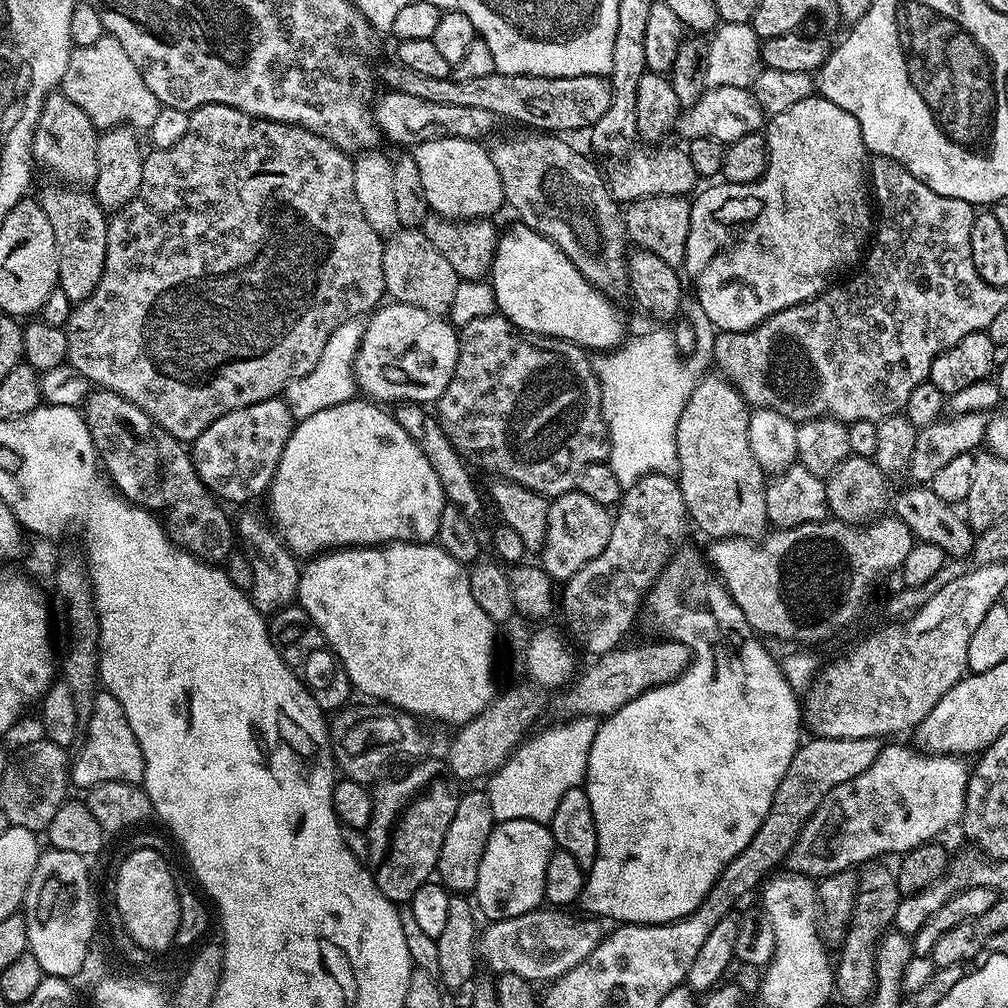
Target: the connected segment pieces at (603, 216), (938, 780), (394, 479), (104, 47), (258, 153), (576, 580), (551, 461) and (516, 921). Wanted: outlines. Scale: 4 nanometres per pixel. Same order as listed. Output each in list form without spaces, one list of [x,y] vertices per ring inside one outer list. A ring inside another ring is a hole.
[[[528,134],[525,140],[508,140],[490,155],[498,174],[502,178],[502,190],[507,207],[516,211],[516,216],[525,228],[532,228],[540,236],[552,240],[570,258],[572,267],[580,271],[580,276],[605,298],[619,302],[629,295],[628,261],[629,245],[626,243],[624,218],[621,205],[615,200],[609,185],[600,177],[600,172],[579,152],[567,144],[567,139],[556,134]]]
[[[892,744],[889,748],[888,745],[881,747],[878,758],[874,758],[874,762],[866,771],[858,774],[852,780],[842,782],[824,795],[824,800],[812,811],[811,816],[809,816],[806,823],[804,823],[804,829],[800,831],[800,836],[797,837],[796,844],[788,851],[786,864],[792,867],[789,869],[791,869],[793,873],[801,876],[823,878],[825,876],[832,876],[835,872],[849,871],[853,866],[856,866],[852,864],[862,864],[866,860],[870,860],[878,855],[879,852],[896,852],[895,854],[903,854],[910,848],[917,848],[919,844],[935,841],[937,837],[939,837],[936,835],[938,835],[947,824],[952,824],[955,820],[957,823],[957,821],[963,817],[964,795],[968,789],[968,777],[970,775],[969,769],[967,767],[964,769],[965,761],[955,756],[926,756],[913,750],[911,747],[908,748],[903,748],[900,744]]]
[[[353,398],[341,405],[330,406],[329,409],[319,410],[316,414],[306,417],[293,427],[292,437],[286,442],[282,450],[282,458],[276,467],[276,473],[266,493],[268,508],[272,511],[271,523],[274,525],[284,545],[292,551],[297,558],[312,558],[317,554],[323,554],[329,550],[342,548],[359,548],[361,546],[383,546],[393,542],[415,542],[426,544],[435,541],[438,534],[438,518],[442,518],[442,510],[445,506],[444,491],[438,482],[438,474],[434,474],[434,466],[426,462],[426,454],[414,446],[410,434],[398,426],[393,415],[383,412],[380,408],[374,408],[360,398]]]
[[[107,34],[98,38],[94,46],[73,47],[69,51],[66,74],[60,76],[58,88],[66,98],[70,98],[70,102],[74,102],[74,106],[82,109],[97,130],[121,126],[133,130],[150,129],[161,108],[158,98],[150,94],[150,86],[142,82],[138,66],[134,66],[126,50],[122,50],[122,42]]]
[[[207,104],[201,108],[196,108],[190,114],[190,130],[186,130],[182,142],[174,142],[174,146],[157,148],[145,155],[144,165],[142,166],[142,186],[138,190],[138,194],[109,219],[108,237],[106,238],[106,262],[102,270],[102,278],[98,282],[94,294],[90,294],[90,298],[79,301],[73,307],[66,325],[68,333],[67,363],[72,365],[74,371],[83,374],[89,385],[105,392],[118,394],[134,406],[138,406],[138,410],[142,410],[154,423],[162,426],[162,430],[166,430],[176,440],[181,442],[194,441],[198,438],[198,434],[202,434],[202,430],[206,430],[215,420],[222,418],[222,414],[226,414],[230,410],[238,410],[251,404],[257,404],[263,400],[277,399],[285,391],[288,383],[294,379],[302,378],[308,371],[314,370],[315,363],[318,362],[318,358],[322,353],[322,348],[326,345],[326,340],[330,338],[330,334],[338,326],[347,320],[354,320],[371,313],[385,299],[384,275],[382,274],[384,245],[385,241],[370,227],[370,222],[366,222],[366,218],[362,214],[362,206],[358,206],[358,194],[354,194],[354,160],[349,153],[336,148],[330,141],[318,134],[314,134],[305,128],[299,128],[297,124],[279,124],[277,120],[262,120],[225,104]]]
[[[655,472],[649,476],[638,478],[638,482],[627,485],[619,504],[615,505],[610,530],[610,542],[606,542],[606,550],[598,554],[598,558],[590,558],[578,574],[571,576],[563,585],[564,588],[564,620],[568,623],[567,635],[577,640],[593,657],[605,656],[625,643],[632,623],[637,623],[638,611],[646,591],[664,569],[670,558],[676,539],[684,532],[684,523],[690,517],[686,510],[686,502],[682,498],[679,483],[671,476],[662,476]]]
[[[495,314],[488,317],[476,317],[474,322],[466,322],[466,326],[462,329],[459,329],[458,332],[458,362],[454,366],[454,374],[450,378],[450,382],[446,386],[446,390],[441,394],[440,399],[435,401],[434,411],[439,419],[442,430],[446,430],[446,438],[450,438],[450,442],[454,446],[454,450],[458,450],[458,454],[464,457],[468,461],[469,465],[473,469],[479,470],[481,468],[484,472],[489,472],[490,475],[496,476],[492,478],[499,478],[501,481],[510,483],[510,484],[521,484],[526,486],[530,490],[535,492],[541,492],[543,496],[549,498],[555,498],[564,492],[573,491],[578,482],[578,474],[582,474],[582,470],[586,470],[586,466],[591,464],[599,464],[601,462],[607,461],[608,459],[608,423],[604,421],[604,415],[602,414],[602,406],[600,405],[600,383],[596,381],[596,370],[593,364],[593,361],[590,359],[589,353],[585,349],[581,348],[578,344],[573,344],[571,340],[557,340],[555,338],[549,339],[547,342],[540,342],[544,344],[535,344],[533,337],[529,333],[524,332],[519,328],[518,325],[512,324],[505,316]]]
[[[540,906],[518,917],[489,923],[489,928],[482,932],[483,961],[485,958],[496,974],[509,972],[533,982],[556,980],[587,958],[606,935],[605,925],[599,919],[588,914],[571,916],[568,912],[571,911]]]

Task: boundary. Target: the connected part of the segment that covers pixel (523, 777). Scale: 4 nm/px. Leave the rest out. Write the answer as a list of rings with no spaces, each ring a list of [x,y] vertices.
[[[578,716],[563,722],[565,724],[538,733],[533,740],[525,739],[497,772],[487,777],[490,810],[497,822],[512,819],[550,822],[566,790],[574,790],[585,783],[590,746],[594,746],[600,720],[595,716]]]

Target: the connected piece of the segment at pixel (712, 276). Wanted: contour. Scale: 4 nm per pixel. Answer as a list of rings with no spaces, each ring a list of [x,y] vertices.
[[[814,94],[802,102],[794,102],[794,106],[790,106],[790,110],[782,110],[776,116],[771,117],[766,124],[766,135],[768,138],[768,168],[764,172],[762,179],[755,180],[749,184],[729,184],[727,182],[716,182],[720,184],[714,185],[713,188],[706,189],[705,192],[697,198],[697,200],[693,199],[691,201],[692,213],[690,214],[690,238],[686,242],[686,258],[684,259],[682,268],[686,273],[686,276],[686,271],[688,271],[688,276],[692,279],[693,286],[696,287],[696,300],[700,303],[700,308],[704,311],[705,318],[708,319],[709,322],[716,327],[716,330],[719,330],[720,332],[748,332],[750,329],[756,327],[757,324],[762,323],[766,317],[771,316],[773,312],[781,312],[782,310],[786,310],[795,304],[805,304],[806,301],[814,299],[816,296],[820,295],[821,292],[825,291],[826,285],[829,283],[829,281],[827,282],[828,276],[836,276],[839,272],[846,271],[847,268],[853,267],[852,269],[855,269],[857,265],[861,263],[862,257],[866,252],[866,245],[869,243],[870,237],[874,232],[874,212],[870,207],[870,180],[866,175],[866,160],[864,164],[866,149],[864,146],[864,139],[862,138],[862,130],[854,118],[854,114],[850,114],[846,110],[842,110],[842,106],[838,106],[834,102],[825,100],[823,96]]]

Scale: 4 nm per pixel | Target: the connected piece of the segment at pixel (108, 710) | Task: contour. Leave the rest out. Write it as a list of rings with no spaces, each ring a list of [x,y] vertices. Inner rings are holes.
[[[106,690],[97,691],[94,698],[93,713],[90,714],[89,724],[83,733],[84,745],[80,748],[80,753],[74,756],[70,764],[70,780],[83,790],[91,790],[102,782],[126,782],[127,784],[140,784],[144,779],[144,759],[142,758],[142,746],[140,740],[134,738],[132,724],[126,722],[126,710],[122,710],[122,702],[114,698]]]

